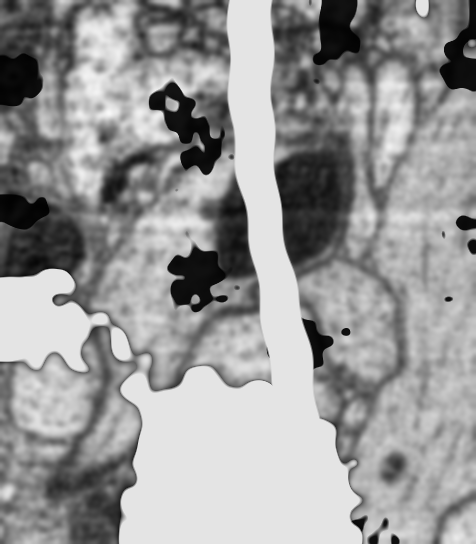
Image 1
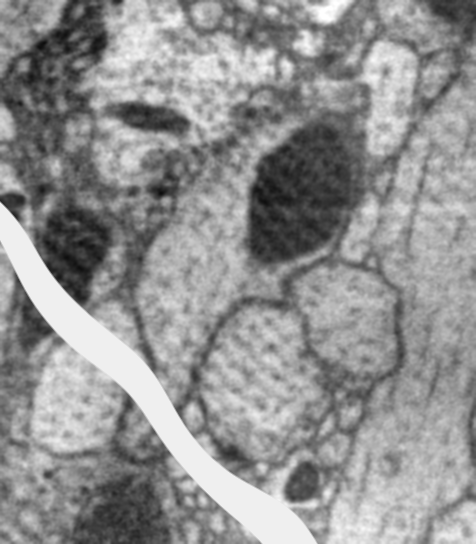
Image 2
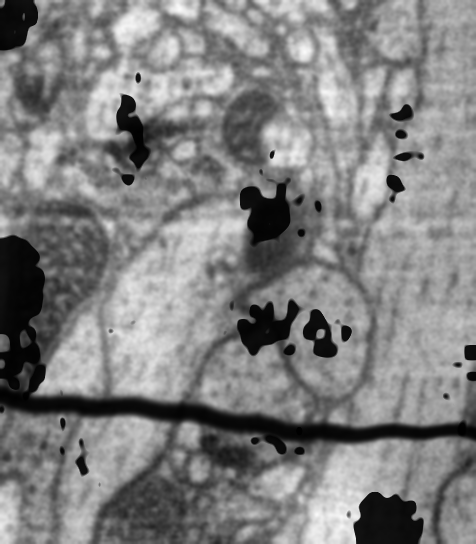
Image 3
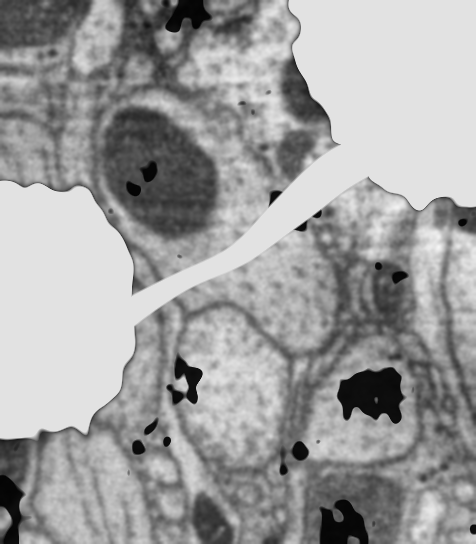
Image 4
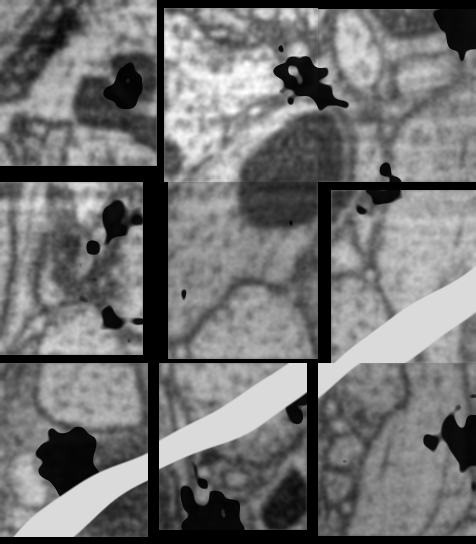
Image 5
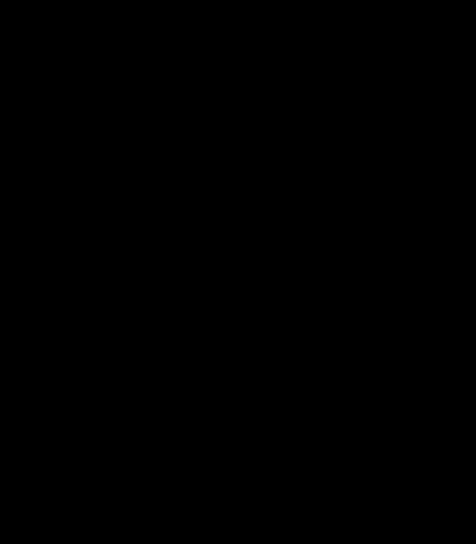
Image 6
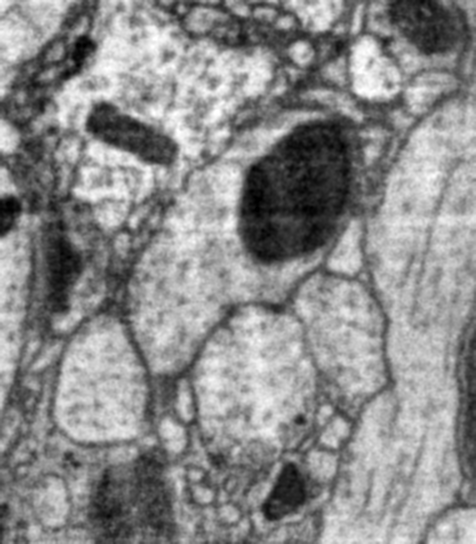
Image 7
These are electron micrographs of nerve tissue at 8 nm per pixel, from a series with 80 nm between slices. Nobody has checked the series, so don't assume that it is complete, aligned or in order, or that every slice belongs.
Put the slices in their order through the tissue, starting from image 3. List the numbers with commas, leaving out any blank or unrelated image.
3, 1, 2, 7, 5, 4

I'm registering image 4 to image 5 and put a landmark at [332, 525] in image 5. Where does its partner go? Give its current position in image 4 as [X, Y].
[175, 533]

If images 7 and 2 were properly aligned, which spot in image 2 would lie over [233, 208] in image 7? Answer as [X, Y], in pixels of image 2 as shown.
[247, 195]

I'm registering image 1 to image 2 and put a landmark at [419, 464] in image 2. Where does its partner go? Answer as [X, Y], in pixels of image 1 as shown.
[425, 469]

